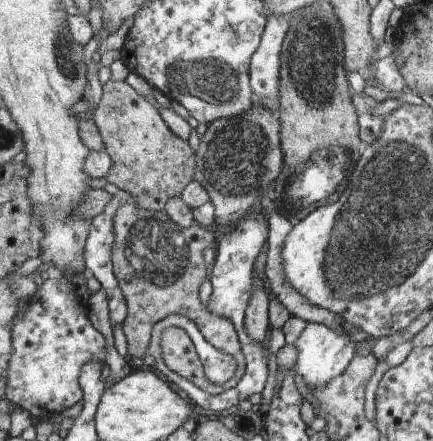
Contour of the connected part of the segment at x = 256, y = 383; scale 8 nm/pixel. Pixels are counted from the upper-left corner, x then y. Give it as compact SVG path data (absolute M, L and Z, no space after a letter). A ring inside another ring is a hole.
M262 209L246 215L235 230L226 233L217 248L210 278L213 292L206 306L210 315L206 315L206 321L202 321L202 325L198 325L194 319L191 320L197 333L190 335L190 339L192 342L202 342L194 347L196 347L198 357L204 363L206 379L210 383L221 385L221 387L230 387L230 381L236 379L236 387L228 389L224 393L210 395L198 388L193 382L170 370L168 365L164 363L162 345L160 345L164 331L160 331L160 323L154 325L154 337L152 337L152 347L150 347L150 356L154 359L154 369L162 373L169 384L174 383L184 391L193 404L219 415L233 411L240 401L248 399L250 395L261 394L266 387L266 381L268 381L268 351L264 349L262 343L254 341L253 336L246 329L245 319L248 301L254 291L254 287L252 287L254 263L256 263L260 252L263 251L264 243L268 242L269 234L268 216ZM238 371L245 373L240 383L238 383Z

